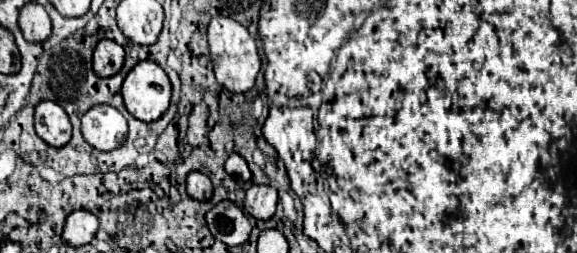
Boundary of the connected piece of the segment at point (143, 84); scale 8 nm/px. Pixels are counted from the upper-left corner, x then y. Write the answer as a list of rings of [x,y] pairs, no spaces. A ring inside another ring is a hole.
[[[139,61],[125,77],[121,89],[127,111],[139,121],[157,121],[171,101],[171,83],[153,61]]]

